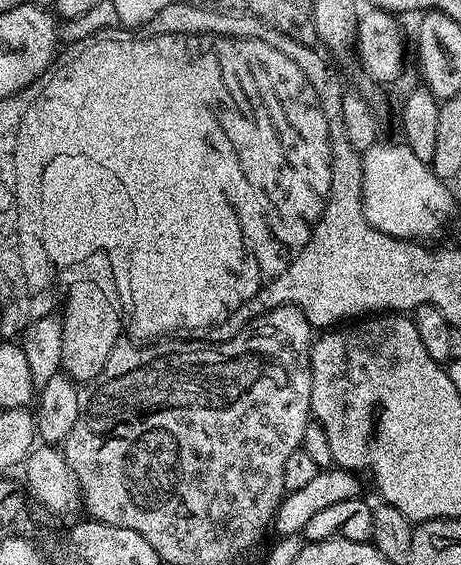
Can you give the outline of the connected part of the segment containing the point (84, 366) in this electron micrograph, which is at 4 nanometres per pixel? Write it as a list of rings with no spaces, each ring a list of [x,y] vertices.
[[[91,286],[88,290],[80,289],[69,294],[67,300],[69,304],[61,318],[63,328],[61,370],[75,383],[88,384],[95,376],[99,376],[99,372],[103,372],[103,364],[107,364],[107,356],[111,356],[111,352],[117,347],[123,334],[123,314],[109,290],[101,294],[100,290]]]

